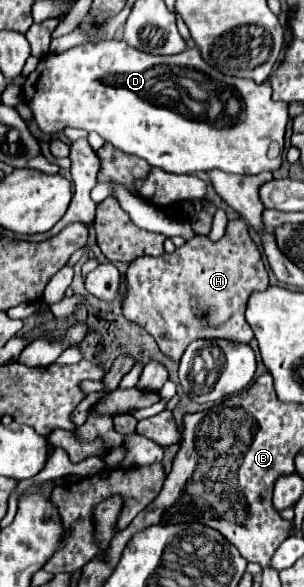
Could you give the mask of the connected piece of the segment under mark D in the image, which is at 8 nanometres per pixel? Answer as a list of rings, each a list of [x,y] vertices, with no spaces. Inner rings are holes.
[[[123,39],[99,41],[95,45],[85,43],[63,53],[49,53],[41,61],[39,71],[29,75],[23,85],[23,97],[43,133],[53,135],[65,127],[95,131],[113,147],[137,155],[149,165],[157,165],[169,173],[221,169],[225,173],[255,175],[279,169],[283,161],[287,103],[273,101],[271,93],[273,89],[269,81],[257,85],[249,79],[221,75],[201,59],[197,47],[185,49],[177,55],[151,55],[125,45]]]

